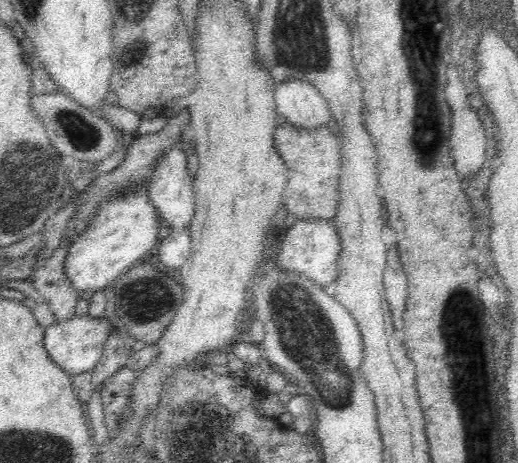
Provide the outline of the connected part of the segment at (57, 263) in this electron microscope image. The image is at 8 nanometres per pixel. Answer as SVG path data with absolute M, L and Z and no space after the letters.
M69 247L57 248L31 277L32 285L41 294L42 301L52 309L55 322L71 319L77 307L78 295L63 272L63 259L67 257Z

